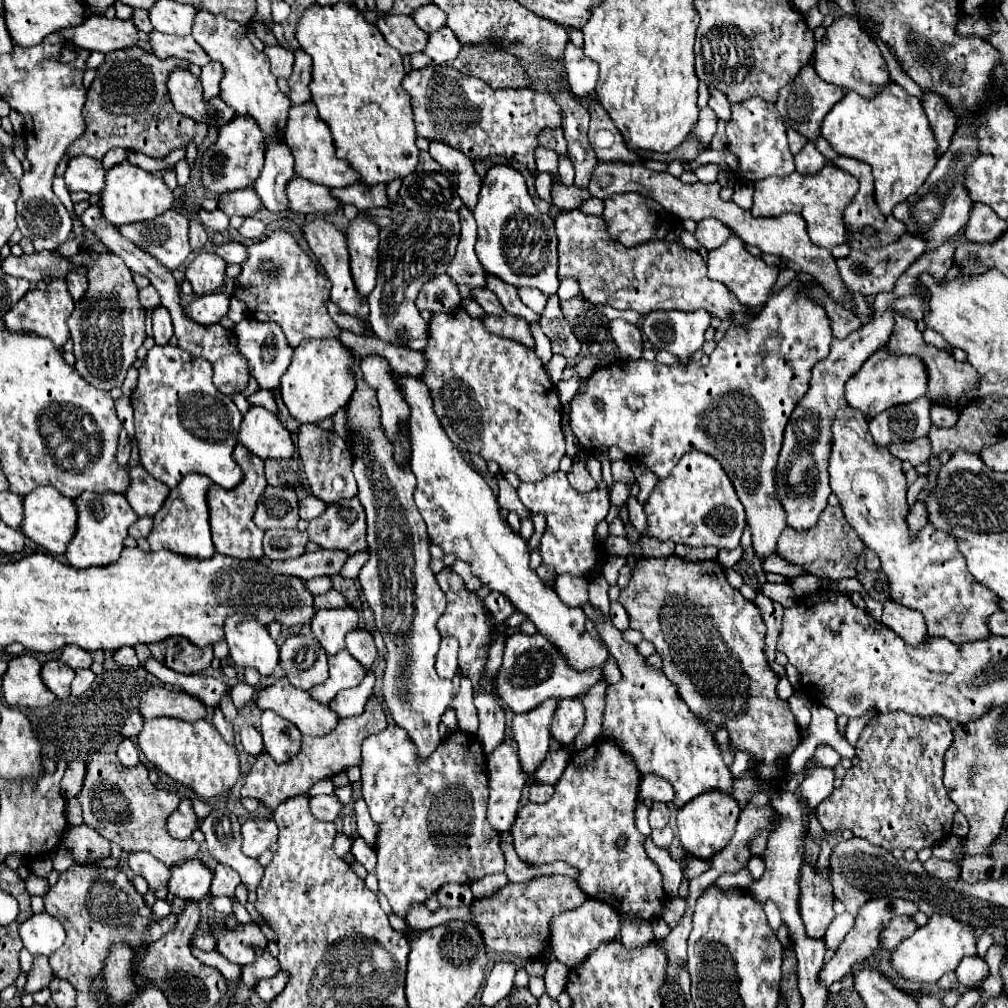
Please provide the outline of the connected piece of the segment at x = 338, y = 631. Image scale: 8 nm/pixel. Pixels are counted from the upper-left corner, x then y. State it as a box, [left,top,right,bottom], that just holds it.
[311,608,357,656]

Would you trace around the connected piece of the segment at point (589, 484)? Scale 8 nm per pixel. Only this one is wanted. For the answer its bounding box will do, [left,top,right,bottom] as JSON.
[567,450,597,492]

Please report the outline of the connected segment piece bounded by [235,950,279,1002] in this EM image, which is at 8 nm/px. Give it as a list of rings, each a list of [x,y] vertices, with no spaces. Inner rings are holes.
[[[265,950],[263,956],[259,956],[253,964],[243,966],[243,974],[249,974],[249,978],[245,978],[241,982],[241,988],[235,992],[235,1002],[245,1002],[247,1000],[247,992],[249,988],[253,988],[253,984],[261,978],[271,978],[279,972],[279,964],[277,960]]]

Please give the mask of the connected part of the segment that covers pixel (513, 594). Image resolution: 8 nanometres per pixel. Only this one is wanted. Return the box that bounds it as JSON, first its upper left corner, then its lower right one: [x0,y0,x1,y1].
[399,374,609,670]

